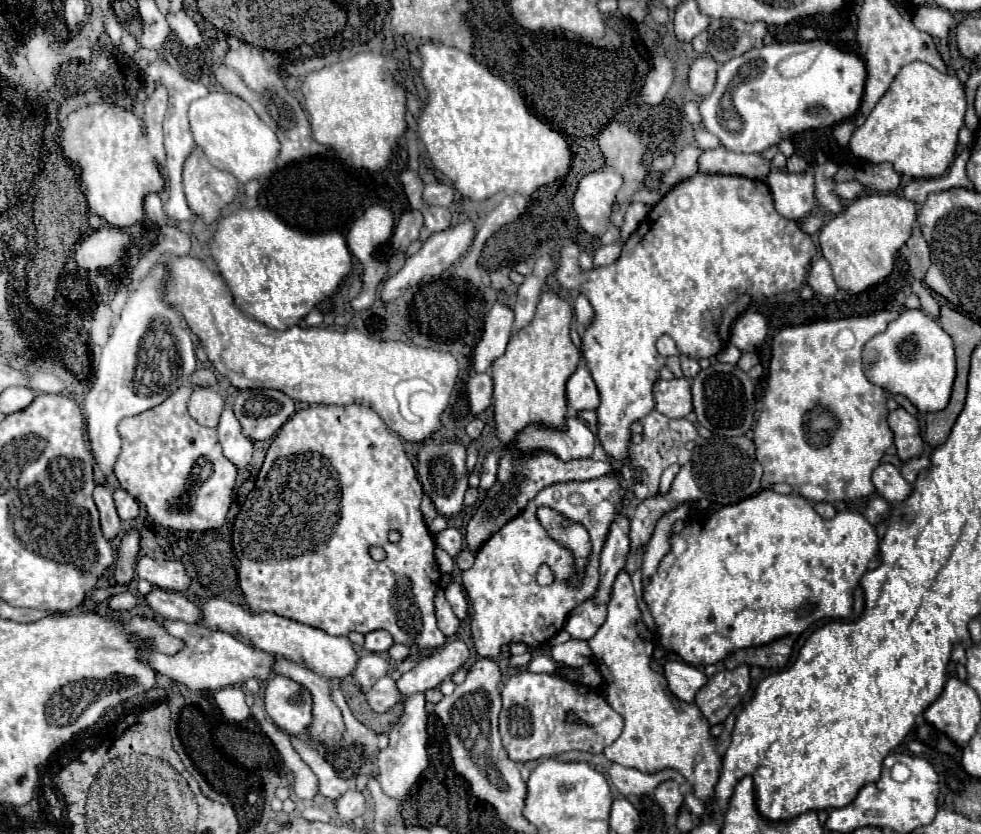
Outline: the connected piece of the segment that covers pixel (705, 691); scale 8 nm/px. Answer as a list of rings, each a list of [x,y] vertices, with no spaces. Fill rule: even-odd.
[[[740,665],[735,670],[721,670],[709,678],[709,682],[697,692],[695,704],[701,708],[703,716],[711,726],[723,722],[731,710],[741,702],[741,698],[751,688],[750,667]],[[731,688],[737,688],[737,694],[727,694]]]

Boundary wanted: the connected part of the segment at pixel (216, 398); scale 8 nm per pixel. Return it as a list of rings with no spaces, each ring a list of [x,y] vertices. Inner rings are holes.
[[[195,388],[189,400],[189,414],[201,424],[215,428],[219,424],[219,416],[223,412],[223,398],[219,392],[211,388]]]

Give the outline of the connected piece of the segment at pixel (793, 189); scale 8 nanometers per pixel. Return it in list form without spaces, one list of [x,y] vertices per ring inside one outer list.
[[[815,164],[809,165],[807,172],[800,174],[773,170],[767,176],[769,190],[775,200],[775,209],[789,220],[805,218],[813,210]]]

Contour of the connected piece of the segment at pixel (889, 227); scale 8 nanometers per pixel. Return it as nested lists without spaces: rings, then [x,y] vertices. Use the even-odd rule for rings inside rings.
[[[867,194],[837,214],[819,232],[819,244],[825,260],[831,264],[837,288],[859,294],[869,286],[885,280],[895,262],[897,250],[909,240],[917,220],[919,206],[899,194]]]

